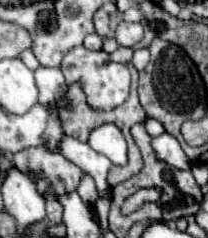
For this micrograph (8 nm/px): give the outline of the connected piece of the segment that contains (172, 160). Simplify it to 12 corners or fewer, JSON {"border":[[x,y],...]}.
{"border":[[174,136],[152,138],[154,154],[178,170],[190,160]]}

